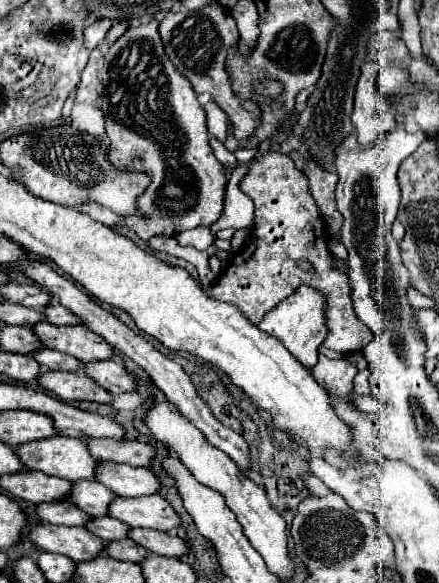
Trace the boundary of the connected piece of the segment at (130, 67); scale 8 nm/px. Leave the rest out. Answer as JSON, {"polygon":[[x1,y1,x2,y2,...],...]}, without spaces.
{"polygon":[[156,20,130,26,116,40,116,44,104,56,102,82,102,110,106,112,106,132,110,138,110,162,118,170,134,168,152,176,152,184,138,200,138,206,146,216,124,216,126,228,138,238,150,240,152,236,164,234,164,226,170,226,172,234,180,234,182,230,190,230,196,226,212,226,220,218,224,208,226,170,212,154,208,142,210,134,206,128,206,114,196,98,196,92,164,54]]}

